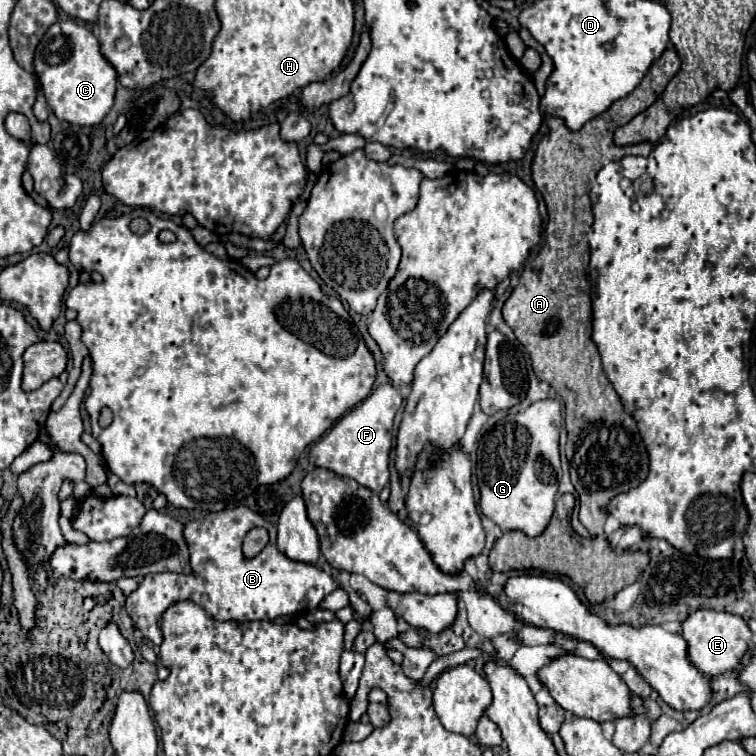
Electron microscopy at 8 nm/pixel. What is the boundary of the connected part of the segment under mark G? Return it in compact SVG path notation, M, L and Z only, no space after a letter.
M544 399L524 411L508 413L480 439L476 463L480 509L502 531L522 531L528 537L538 537L546 529L558 493L556 463L560 461L560 425L560 403L556 399Z

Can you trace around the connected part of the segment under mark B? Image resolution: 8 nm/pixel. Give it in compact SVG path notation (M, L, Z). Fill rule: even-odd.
M234 507L234 509L226 509L220 513L210 513L206 519L202 521L192 521L186 525L184 529L188 547L190 547L190 567L192 573L190 575L182 575L182 573L156 573L156 575L146 575L140 585L126 597L126 611L132 617L134 625L140 629L140 633L144 637L148 637L156 647L162 643L162 631L158 621L162 619L164 611L178 603L178 601L186 601L192 599L196 605L200 605L208 617L220 619L220 621L270 621L276 619L280 615L296 615L296 613L308 613L312 609L318 607L318 603L332 593L338 585L336 581L324 573L322 569L318 569L316 565L308 565L308 563L296 563L290 561L286 555L282 555L276 549L276 527L272 523L268 523L266 519L262 519L258 513L254 513L248 507ZM252 527L264 527L270 533L270 541L268 545L252 559L246 559L242 553L242 539L246 537L246 533Z

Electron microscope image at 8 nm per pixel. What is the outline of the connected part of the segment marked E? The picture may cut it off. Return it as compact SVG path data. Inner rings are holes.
M712 609L694 611L684 623L682 623L682 635L688 641L688 657L690 661L708 677L722 675L726 671L734 671L740 667L742 657L748 651L748 641L752 637L752 631L748 623L732 613L720 613Z

